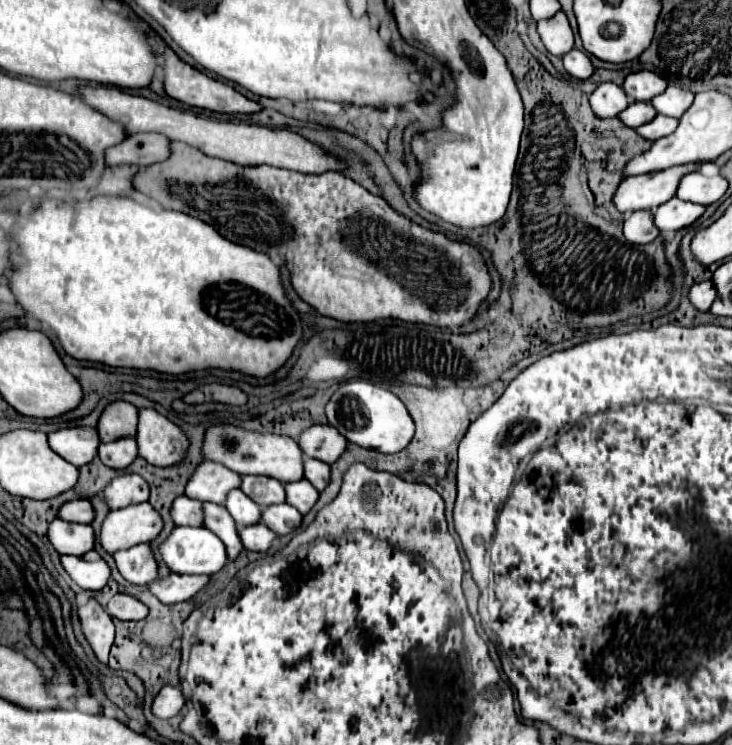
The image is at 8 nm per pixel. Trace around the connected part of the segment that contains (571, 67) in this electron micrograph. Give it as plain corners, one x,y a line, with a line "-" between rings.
576,48
570,50
568,54
562,56
562,60
564,60
566,72
568,72
570,76
574,76
574,78
586,80
586,78
590,78
592,72
594,72
594,66
592,66
590,58
588,58
582,50
576,50

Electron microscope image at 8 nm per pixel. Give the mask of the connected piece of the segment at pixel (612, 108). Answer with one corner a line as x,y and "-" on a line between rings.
604,82
598,84
598,88
592,92
590,104
594,114
598,114
598,118
616,118
622,110
630,106
630,98
626,96
624,88
612,82

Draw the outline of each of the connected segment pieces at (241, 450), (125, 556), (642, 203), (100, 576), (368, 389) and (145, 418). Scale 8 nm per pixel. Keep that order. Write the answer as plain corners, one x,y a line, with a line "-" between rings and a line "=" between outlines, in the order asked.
218,424
206,432
202,454
208,460
220,462
238,474
264,474
280,480
282,484
298,482
304,478
304,454
300,446
288,436
258,434
230,424
=
138,544
130,550
118,550
114,554
120,574
138,586
146,586
158,576
158,562
154,558
150,544
=
692,162
684,166
670,166
662,172
650,172
640,176
628,176
620,188
616,190
614,204
620,212
634,212
634,210
654,210
660,204
674,198
680,180
696,172
702,162
=
90,550
84,556
62,556
62,566
84,590
102,590
110,578
110,566
96,550
=
366,380
346,382
346,396
336,390
326,406
326,416
330,426
334,426
352,444
358,444
366,450
396,454
404,450
414,438
414,420
410,418
406,406
398,400
398,396
=
140,408
138,412
138,454
160,468
168,468
182,462
190,446
186,432
152,408

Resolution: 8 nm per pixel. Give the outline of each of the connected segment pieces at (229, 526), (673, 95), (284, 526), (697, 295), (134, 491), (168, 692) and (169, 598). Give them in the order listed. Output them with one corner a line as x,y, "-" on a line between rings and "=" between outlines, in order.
206,502
206,504
204,504
204,524
206,524
208,530
212,530
212,532
224,542
228,560
230,560
230,562
238,560
238,556
240,556
242,550
244,550
244,544
242,544
242,540
240,540
236,522
234,522
234,518
230,516
230,512
228,512
224,506
=
668,86
664,94
654,96
652,106
658,110
658,114
672,116
672,118
682,118
682,114
692,106
694,102
694,92
684,90
680,86
=
278,504
278,506
270,506
262,512
262,524
266,524
278,536
284,536
284,534
290,534
296,528
300,528
302,514
290,504
=
706,280
706,282
700,282
700,284
694,284
690,288
690,302
702,310
702,312
708,312
712,302
716,298
716,288
714,288
714,282
712,280
=
122,474
122,476
114,478
114,482
110,482
110,486
106,486
106,490
102,494
104,494
108,506
112,510
118,510
118,508
126,508
132,504
148,502
150,488
148,488
146,480
138,474
=
164,686
158,696
154,698
154,704
152,704
152,712
156,718
172,718
176,714
180,714
184,706
184,696
180,692
180,688
176,686
=
170,574
164,578
156,578
148,588
152,594
164,604
178,604
186,602
196,596
202,588
206,588
210,576
190,576
190,574

